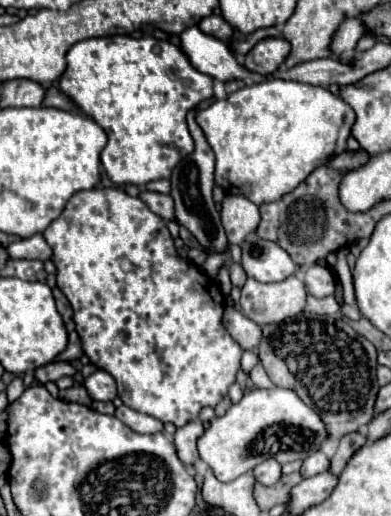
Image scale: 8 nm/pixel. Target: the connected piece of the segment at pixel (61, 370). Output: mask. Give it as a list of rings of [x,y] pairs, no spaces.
[[[52,362],[52,364],[46,364],[42,368],[36,370],[36,378],[46,384],[46,382],[56,382],[60,380],[62,376],[72,376],[76,370],[68,364],[68,362]]]

